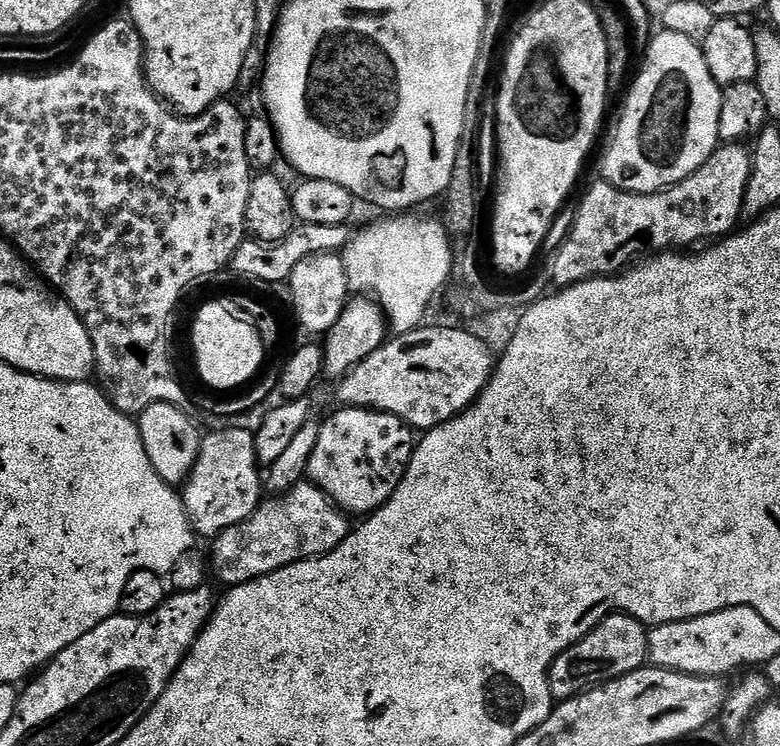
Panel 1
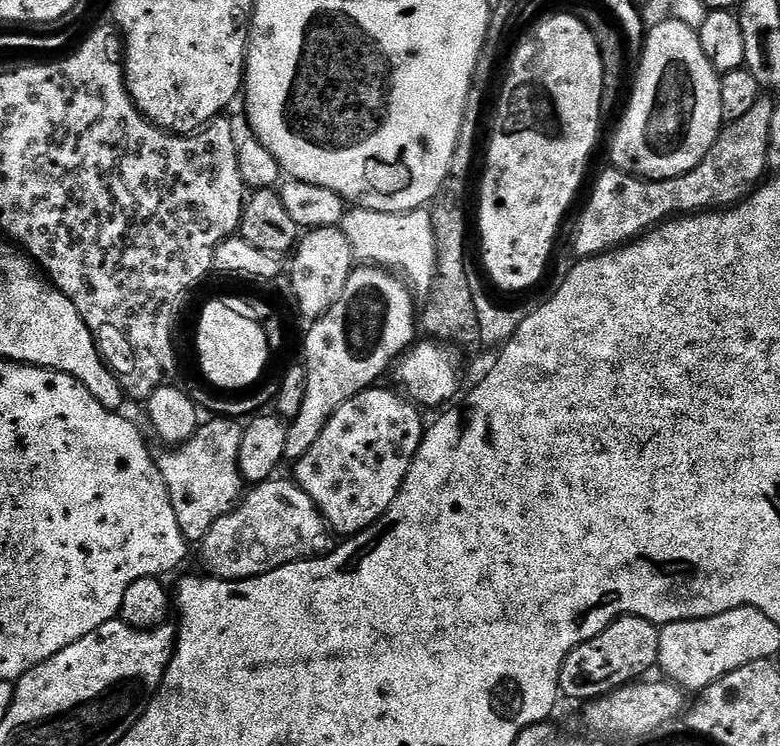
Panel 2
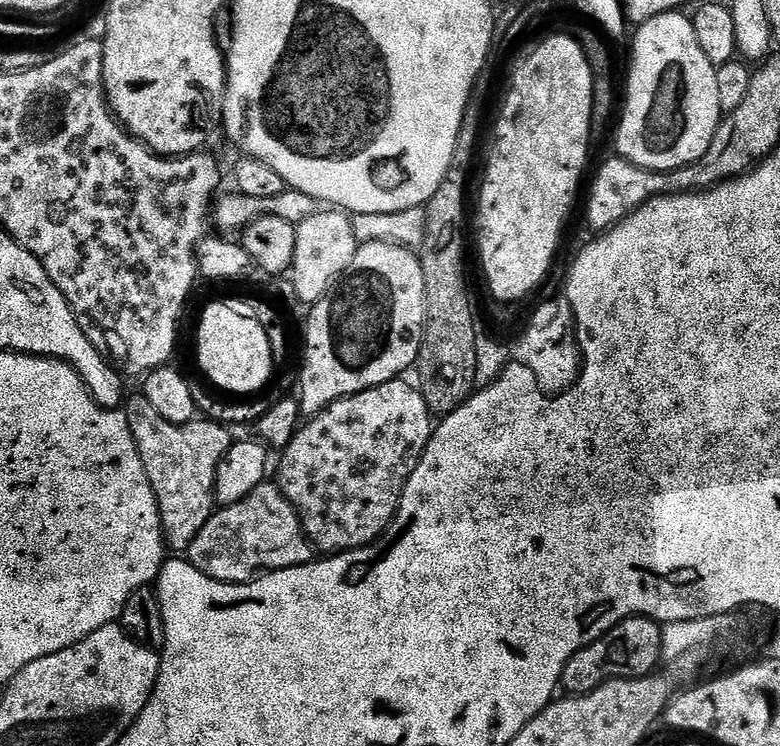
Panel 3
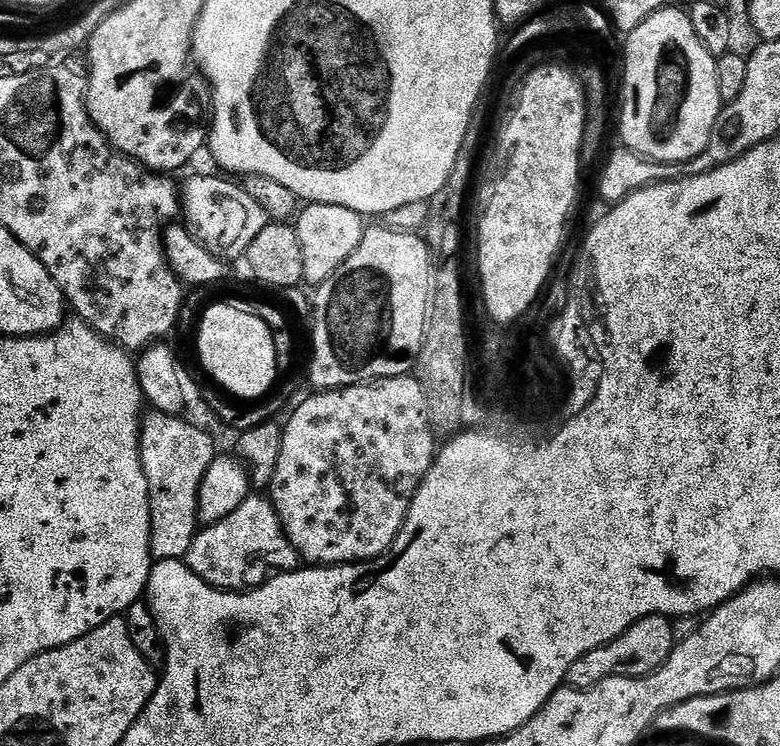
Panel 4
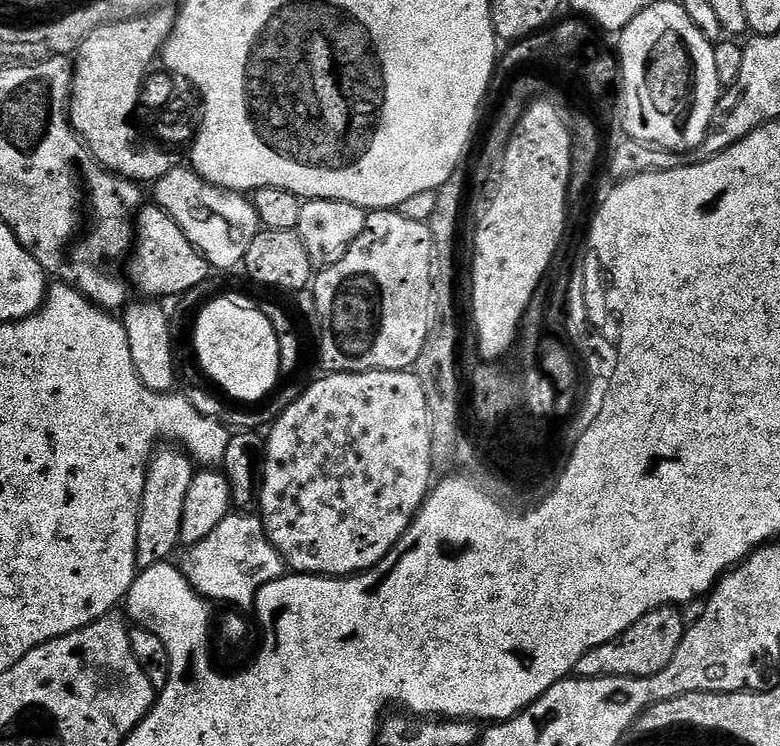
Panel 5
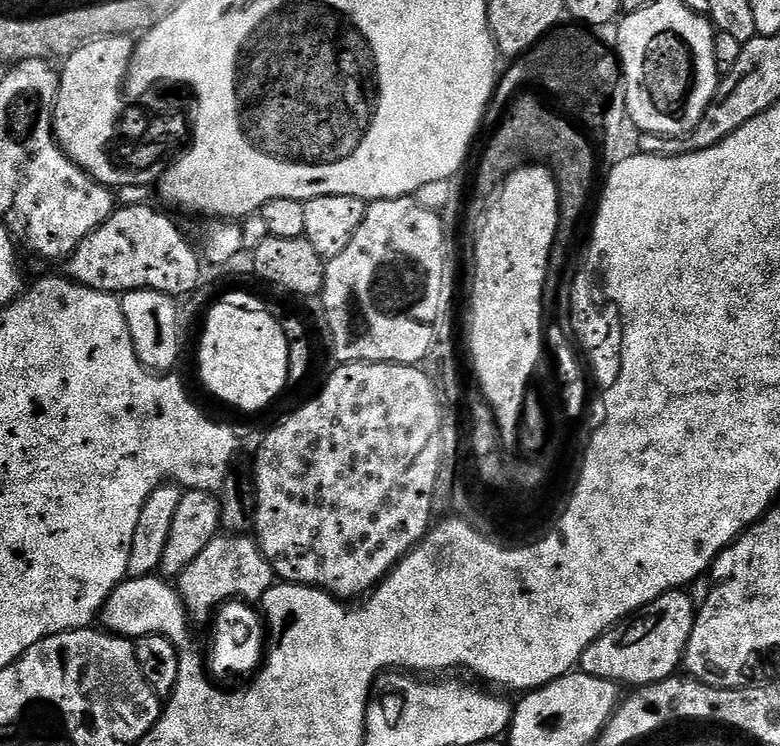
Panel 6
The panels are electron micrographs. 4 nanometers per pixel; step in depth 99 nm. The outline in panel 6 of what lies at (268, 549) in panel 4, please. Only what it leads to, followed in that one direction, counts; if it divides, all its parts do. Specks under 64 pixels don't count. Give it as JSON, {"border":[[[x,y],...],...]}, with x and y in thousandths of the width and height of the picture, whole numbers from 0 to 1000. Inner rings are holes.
{"border":[[[278,717],[276,724],[233,764],[228,773],[231,806],[247,832],[273,824],[283,811],[306,802],[314,807],[333,807],[349,790],[351,768],[346,753],[333,741],[333,732],[322,717]]]}

